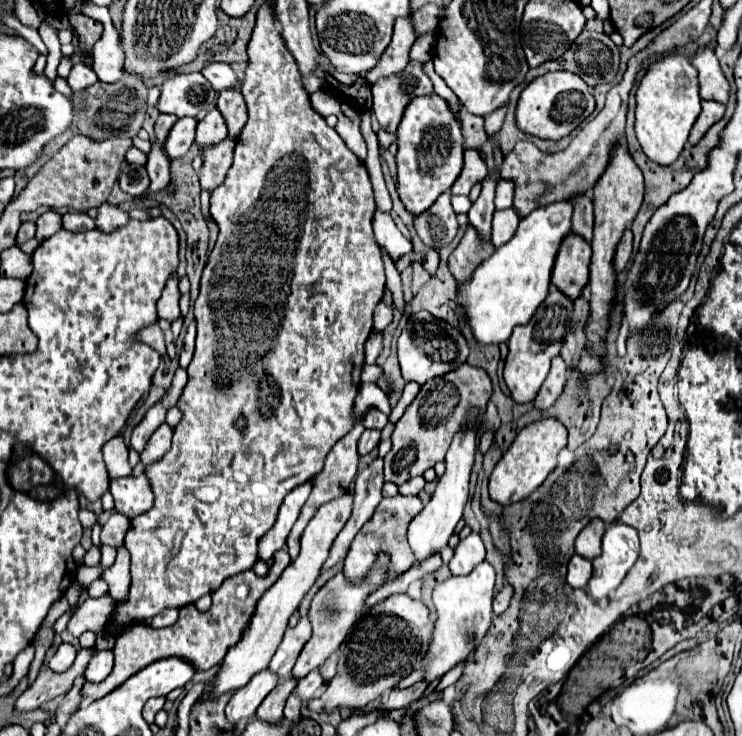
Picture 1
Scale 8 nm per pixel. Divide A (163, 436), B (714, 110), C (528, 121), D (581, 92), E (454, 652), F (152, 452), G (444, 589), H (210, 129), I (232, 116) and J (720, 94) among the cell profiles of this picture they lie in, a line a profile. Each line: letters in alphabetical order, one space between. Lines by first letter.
A F
B
C D
E G
H
I
J

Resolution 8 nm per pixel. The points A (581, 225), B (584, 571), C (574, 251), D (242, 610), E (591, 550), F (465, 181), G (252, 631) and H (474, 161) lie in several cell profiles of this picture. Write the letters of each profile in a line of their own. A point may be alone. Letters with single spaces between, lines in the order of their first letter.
A
B
C
D
E
F H
G

